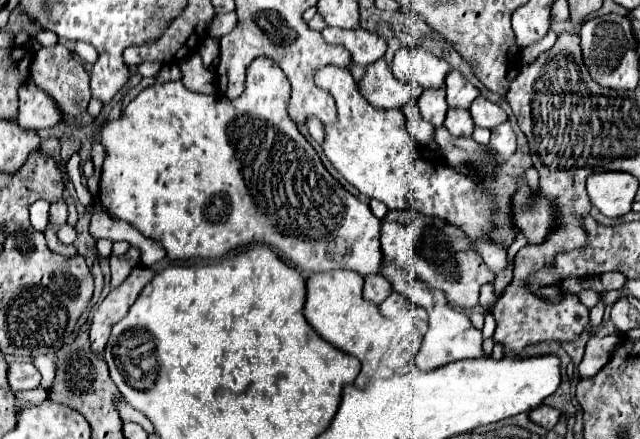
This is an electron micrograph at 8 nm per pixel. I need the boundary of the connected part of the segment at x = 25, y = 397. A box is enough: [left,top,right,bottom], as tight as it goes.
[16,386,48,414]

